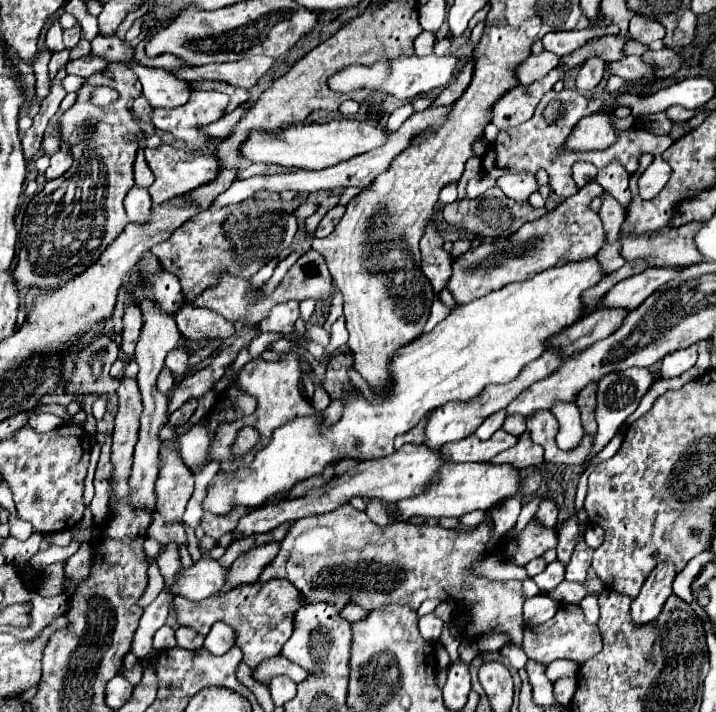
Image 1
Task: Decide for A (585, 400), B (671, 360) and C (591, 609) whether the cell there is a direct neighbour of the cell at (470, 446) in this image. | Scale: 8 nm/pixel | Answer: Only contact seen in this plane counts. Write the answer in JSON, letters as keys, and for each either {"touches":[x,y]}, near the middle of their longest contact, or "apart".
{"A":"apart","B":"apart","C":"apart"}

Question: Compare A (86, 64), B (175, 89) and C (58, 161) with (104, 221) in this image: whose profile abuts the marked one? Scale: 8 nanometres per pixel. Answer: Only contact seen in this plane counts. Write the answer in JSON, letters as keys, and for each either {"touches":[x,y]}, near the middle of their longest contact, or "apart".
{"A":{"touches":[99,72]},"B":{"touches":[135,73]},"C":{"touches":[69,168]}}

